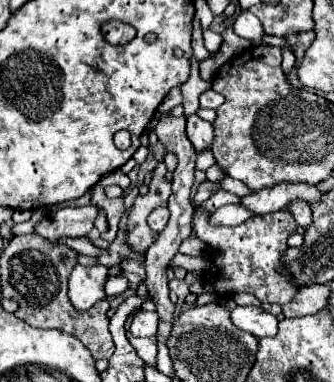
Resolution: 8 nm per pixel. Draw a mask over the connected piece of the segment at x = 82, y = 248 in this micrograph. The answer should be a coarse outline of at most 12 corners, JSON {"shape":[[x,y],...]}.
{"shape":[[65,238],[66,244],[78,253],[96,257],[104,250],[95,247],[88,238]]}

